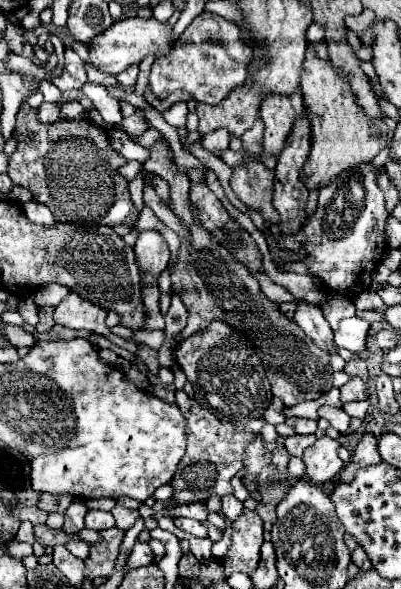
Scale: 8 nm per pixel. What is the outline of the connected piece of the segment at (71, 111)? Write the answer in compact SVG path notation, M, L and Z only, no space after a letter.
M70 100L70 102L64 102L62 104L62 118L68 118L70 116L70 120L72 118L82 118L84 116L84 108L82 108L82 104L78 102L78 100Z

